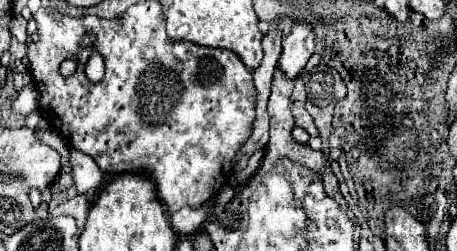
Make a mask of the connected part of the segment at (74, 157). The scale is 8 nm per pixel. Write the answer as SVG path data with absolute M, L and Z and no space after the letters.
M69 148L69 164L71 164L73 186L79 194L95 190L101 184L103 174L91 156L87 156L75 148Z

